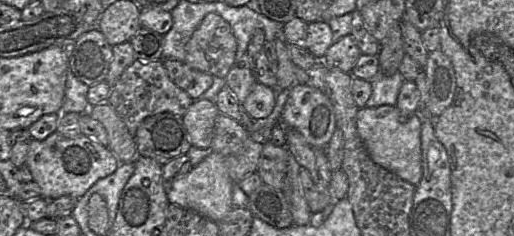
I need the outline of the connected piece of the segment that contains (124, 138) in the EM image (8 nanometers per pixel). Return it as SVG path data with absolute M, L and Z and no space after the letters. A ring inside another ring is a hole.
M108 101L102 102L91 106L86 114L103 124L108 135L107 147L119 162L134 163L138 156L135 139L112 105Z

